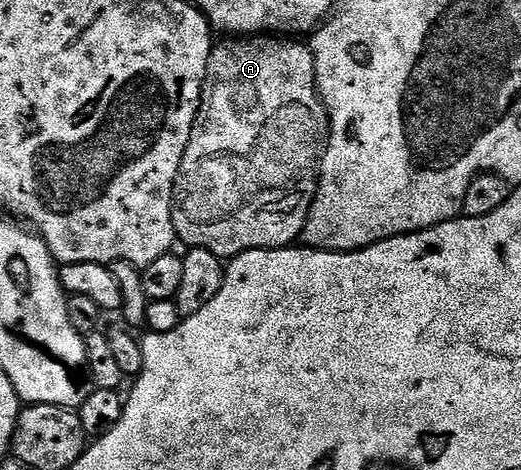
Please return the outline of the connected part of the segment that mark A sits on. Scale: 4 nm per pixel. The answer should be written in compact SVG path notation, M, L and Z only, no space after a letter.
M227 37L224 40L224 43L216 42L211 49L207 76L203 78L203 96L199 102L199 112L191 130L189 145L185 149L185 157L181 161L181 169L177 173L175 192L171 198L171 212L180 244L187 243L188 248L209 249L209 253L227 261L253 249L265 252L274 247L289 247L302 236L309 209L319 188L319 169L323 162L325 132L328 130L329 120L315 84L313 53L306 42L296 41L291 37Z

